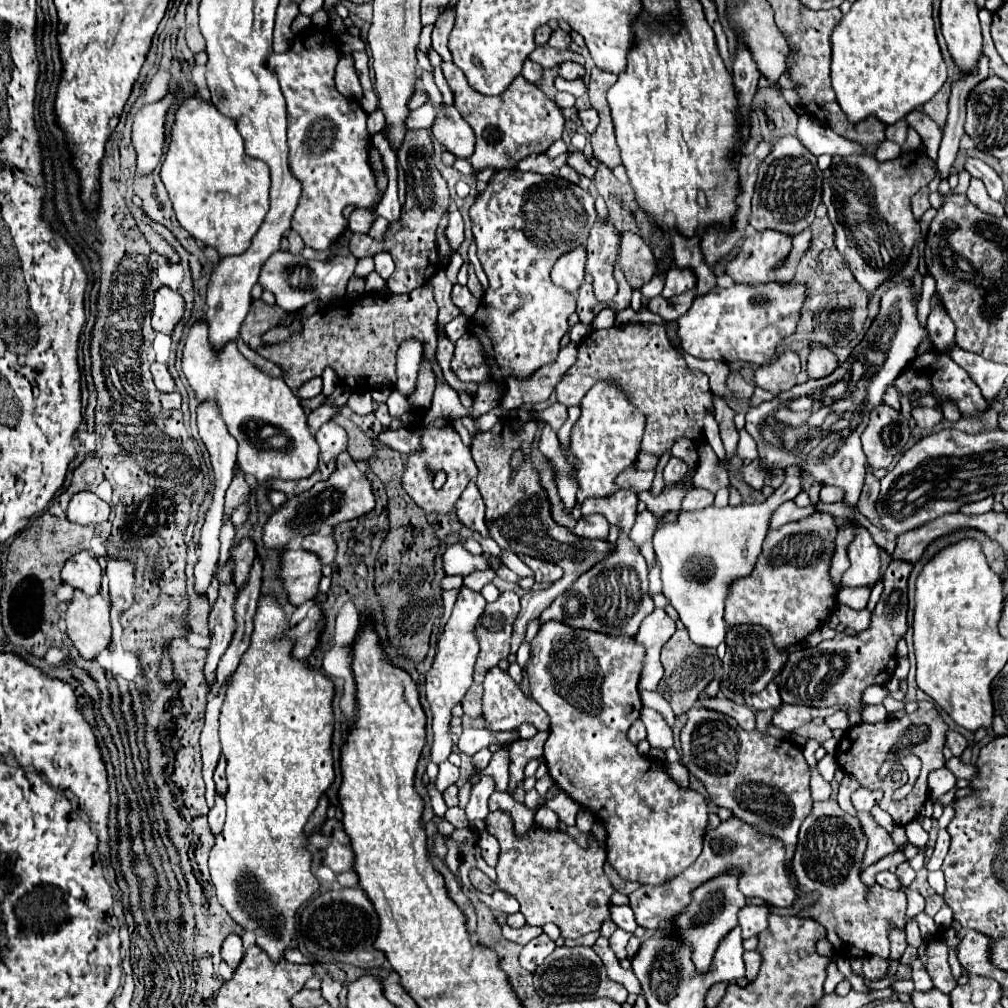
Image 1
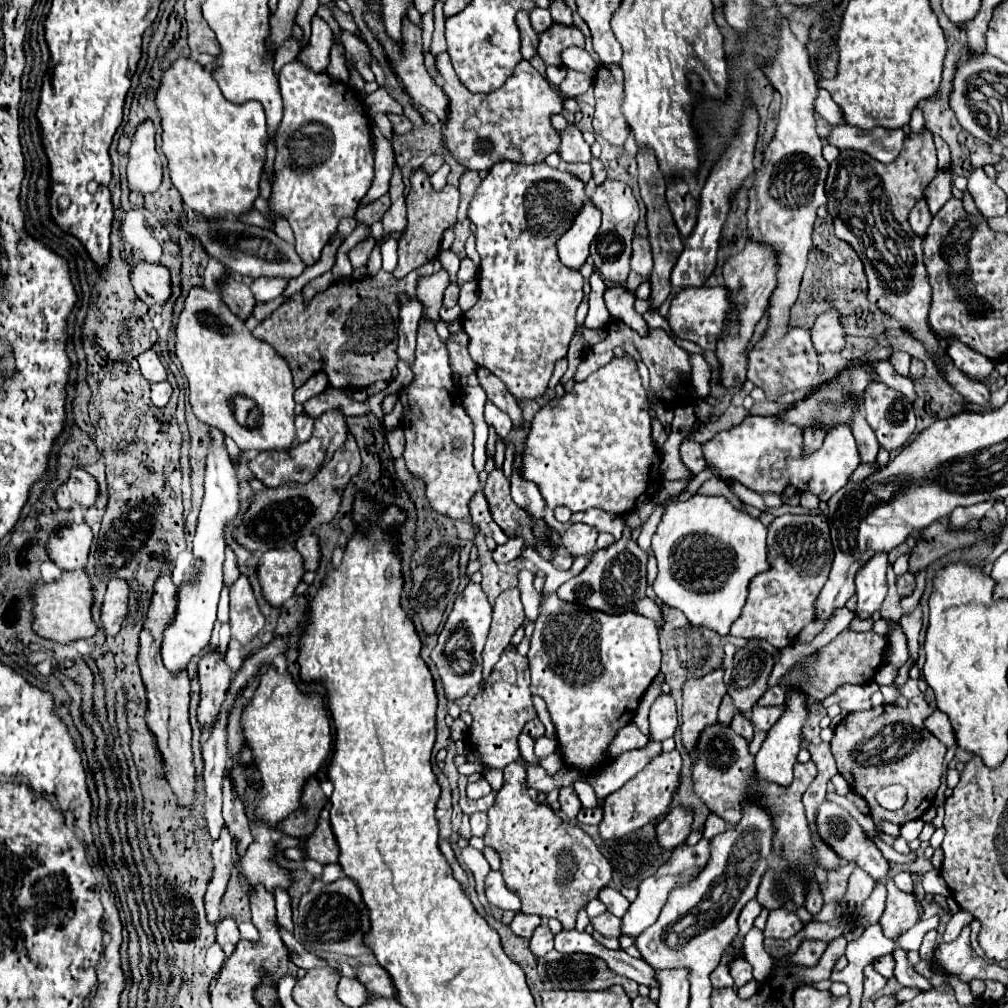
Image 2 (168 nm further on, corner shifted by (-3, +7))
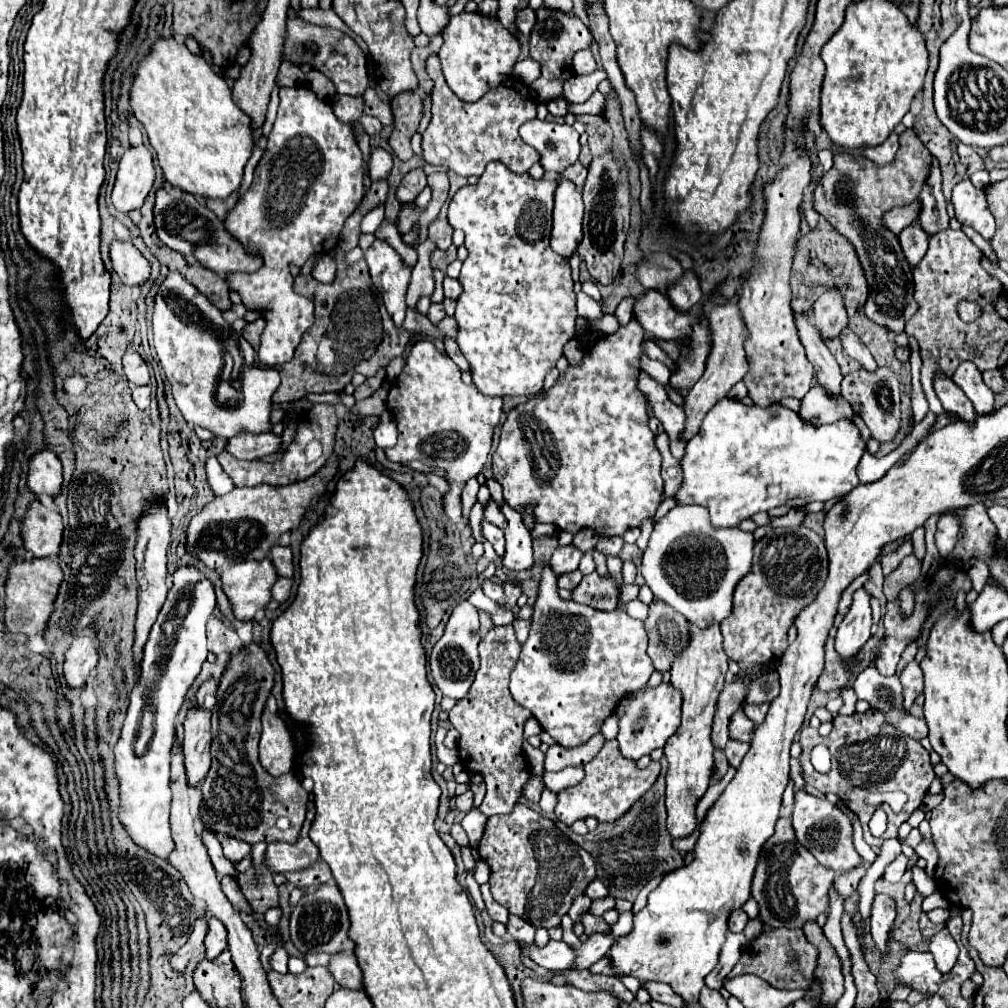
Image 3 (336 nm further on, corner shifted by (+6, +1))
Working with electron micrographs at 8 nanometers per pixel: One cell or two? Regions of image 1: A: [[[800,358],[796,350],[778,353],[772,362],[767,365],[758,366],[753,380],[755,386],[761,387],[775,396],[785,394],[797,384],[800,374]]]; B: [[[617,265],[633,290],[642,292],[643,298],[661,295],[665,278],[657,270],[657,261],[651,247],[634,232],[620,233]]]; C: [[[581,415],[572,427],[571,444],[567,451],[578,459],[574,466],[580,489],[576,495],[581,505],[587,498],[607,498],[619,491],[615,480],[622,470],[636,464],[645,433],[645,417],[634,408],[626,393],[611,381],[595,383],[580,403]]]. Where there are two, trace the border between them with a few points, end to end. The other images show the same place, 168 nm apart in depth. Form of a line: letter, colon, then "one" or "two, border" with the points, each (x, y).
A: one
B: two, border (659, 272), (648, 281), (638, 289)
C: one

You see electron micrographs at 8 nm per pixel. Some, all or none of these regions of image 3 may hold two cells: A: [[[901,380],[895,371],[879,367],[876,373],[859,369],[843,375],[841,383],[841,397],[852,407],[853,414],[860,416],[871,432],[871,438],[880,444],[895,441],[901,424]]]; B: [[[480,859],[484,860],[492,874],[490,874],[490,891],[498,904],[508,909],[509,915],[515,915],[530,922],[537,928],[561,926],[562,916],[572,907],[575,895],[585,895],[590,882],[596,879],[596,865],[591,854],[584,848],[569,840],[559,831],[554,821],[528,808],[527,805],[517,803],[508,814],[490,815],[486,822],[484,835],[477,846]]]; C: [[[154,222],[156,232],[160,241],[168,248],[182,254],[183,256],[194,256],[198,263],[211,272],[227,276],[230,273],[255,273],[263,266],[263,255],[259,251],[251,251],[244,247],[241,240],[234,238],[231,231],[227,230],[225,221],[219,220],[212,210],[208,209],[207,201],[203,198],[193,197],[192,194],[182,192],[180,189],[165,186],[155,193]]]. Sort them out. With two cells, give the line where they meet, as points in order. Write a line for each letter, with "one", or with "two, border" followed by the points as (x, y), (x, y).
A: one
B: one
C: one

